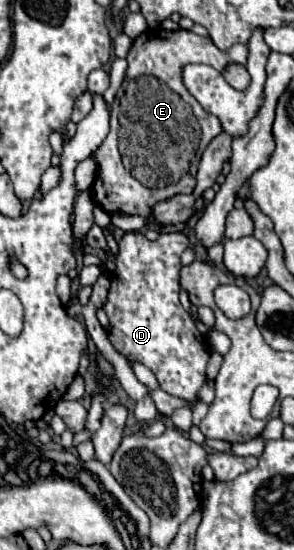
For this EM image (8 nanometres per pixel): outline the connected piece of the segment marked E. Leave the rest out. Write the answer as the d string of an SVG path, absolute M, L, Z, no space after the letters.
M147 29L133 41L127 61L129 61L129 67L125 73L125 81L123 81L119 93L115 95L115 103L113 103L113 111L111 111L113 129L107 135L105 143L93 153L97 173L95 173L95 181L91 185L91 197L109 215L123 213L123 215L149 217L153 213L153 207L159 201L165 201L165 199L171 199L171 197L183 195L183 193L193 193L195 171L201 161L201 151L207 147L207 143L203 143L203 139L213 139L219 133L219 119L215 115L209 115L207 111L199 109L199 105L195 105L195 103L189 105L187 99L195 99L195 97L191 97L187 87L183 85L183 77L181 77L183 67L189 63L211 63L211 67L223 69L229 61L245 65L247 45L239 43L239 45L233 45L229 51L221 53L209 37L199 37L185 29L177 29L177 31Z

